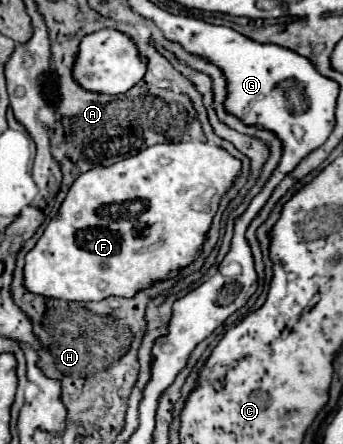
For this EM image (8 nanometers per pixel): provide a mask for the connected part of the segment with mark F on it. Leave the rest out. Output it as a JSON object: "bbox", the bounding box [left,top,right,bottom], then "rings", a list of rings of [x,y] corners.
{"bbox":[25,142,241,302],"rings":[[[179,142],[179,144],[155,144],[131,158],[125,158],[123,162],[117,162],[115,166],[97,166],[95,170],[89,170],[87,174],[81,174],[69,188],[67,198],[63,200],[57,216],[47,224],[43,236],[37,240],[35,248],[25,256],[25,286],[33,294],[41,294],[47,298],[59,298],[59,300],[79,300],[79,302],[91,302],[91,300],[105,300],[109,296],[119,296],[119,298],[135,298],[139,290],[151,288],[155,282],[171,280],[179,276],[179,270],[187,268],[193,264],[201,252],[203,244],[207,240],[213,216],[219,210],[221,198],[227,194],[227,190],[233,186],[235,178],[241,174],[241,160],[231,156],[225,148],[211,146],[207,142]]]}

